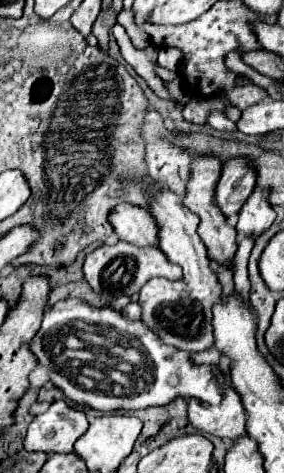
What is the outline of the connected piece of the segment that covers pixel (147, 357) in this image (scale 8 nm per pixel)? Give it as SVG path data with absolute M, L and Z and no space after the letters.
M68 297L44 309L42 325L36 331L30 351L36 355L38 363L46 367L50 383L58 387L66 399L74 401L80 407L88 407L102 413L112 411L138 411L148 407L164 407L172 403L176 397L182 399L198 399L202 403L220 403L222 389L214 375L212 365L196 365L190 359L188 351L180 351L172 345L160 341L160 337L148 329L142 321L128 319L122 311L112 307L92 307L90 303Z

